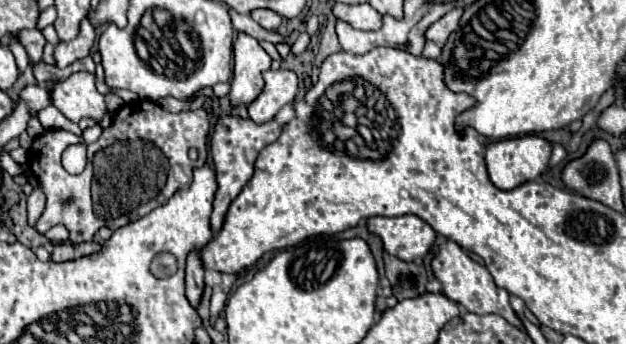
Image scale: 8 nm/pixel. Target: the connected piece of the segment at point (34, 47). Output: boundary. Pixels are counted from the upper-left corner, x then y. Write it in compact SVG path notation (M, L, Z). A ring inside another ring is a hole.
M24 29L22 33L16 35L16 39L22 43L22 47L26 49L28 57L32 61L40 61L42 59L42 49L46 45L46 39L44 39L44 35L38 29L32 29L32 31Z

